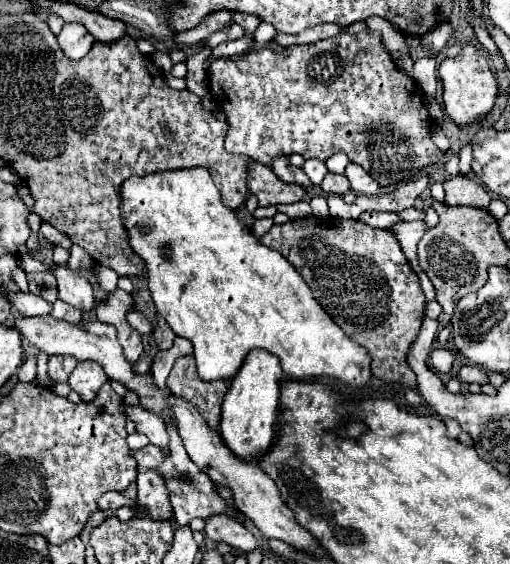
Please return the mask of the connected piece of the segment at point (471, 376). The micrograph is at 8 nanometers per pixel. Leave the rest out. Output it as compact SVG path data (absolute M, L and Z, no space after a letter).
M464 365L464 367L460 367L460 371L458 371L458 379L460 379L460 381L466 381L466 383L478 383L478 385L488 383L486 373L480 371L480 369L474 367L474 365Z

